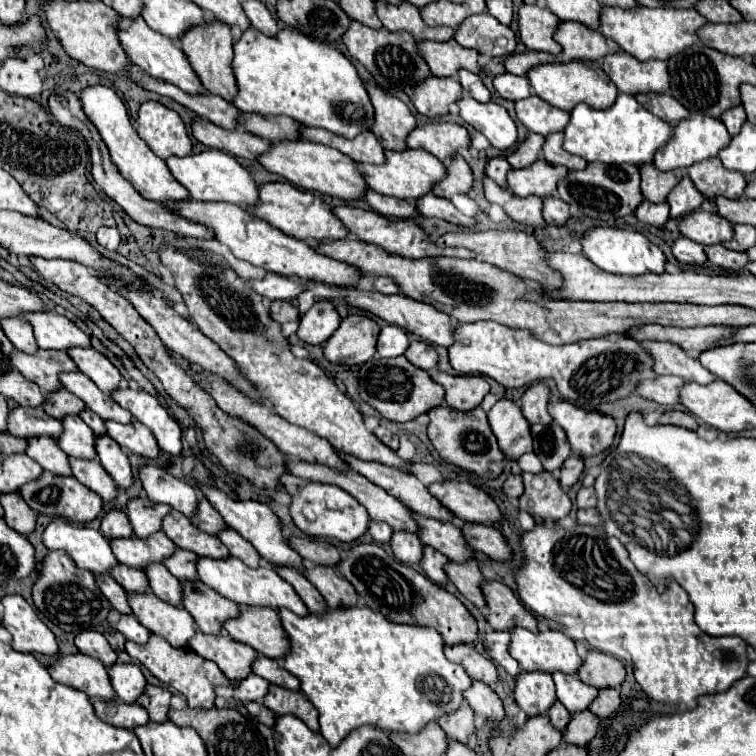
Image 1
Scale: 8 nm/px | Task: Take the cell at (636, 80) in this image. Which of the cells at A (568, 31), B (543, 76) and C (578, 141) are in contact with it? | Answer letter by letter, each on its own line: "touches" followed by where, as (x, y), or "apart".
A: touches (610, 53)
B: touches (608, 77)
C: touches (628, 94)

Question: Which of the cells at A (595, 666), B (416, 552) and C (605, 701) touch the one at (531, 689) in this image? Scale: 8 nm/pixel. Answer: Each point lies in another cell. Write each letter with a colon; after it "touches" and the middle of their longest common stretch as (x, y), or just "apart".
A: apart
B: apart
C: apart

